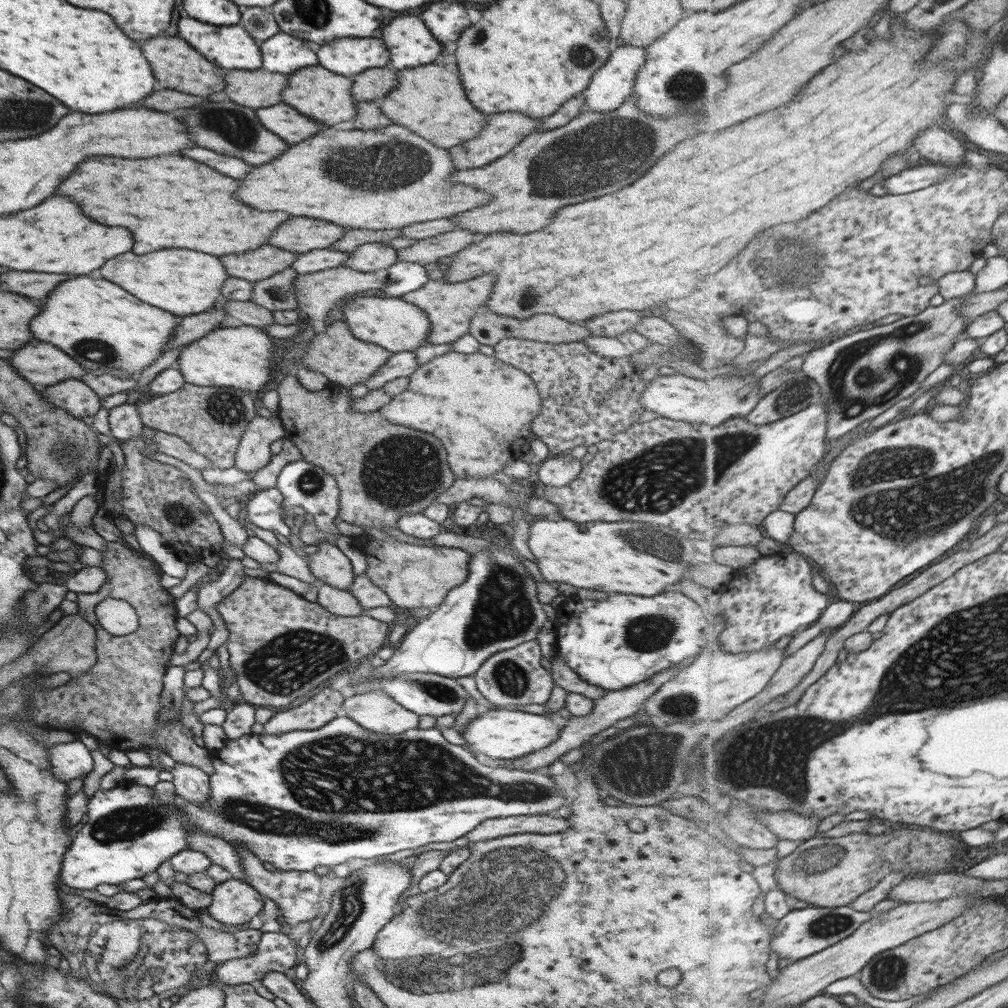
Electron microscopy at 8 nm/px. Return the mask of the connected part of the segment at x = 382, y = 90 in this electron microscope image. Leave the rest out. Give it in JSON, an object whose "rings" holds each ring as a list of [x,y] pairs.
{"rings":[[[373,68],[351,76],[351,98],[356,103],[373,101],[373,98],[383,98],[393,89],[393,70],[389,68]]]}

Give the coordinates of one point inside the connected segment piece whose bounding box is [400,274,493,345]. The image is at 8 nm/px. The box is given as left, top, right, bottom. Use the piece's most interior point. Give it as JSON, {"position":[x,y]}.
{"position":[449,306]}

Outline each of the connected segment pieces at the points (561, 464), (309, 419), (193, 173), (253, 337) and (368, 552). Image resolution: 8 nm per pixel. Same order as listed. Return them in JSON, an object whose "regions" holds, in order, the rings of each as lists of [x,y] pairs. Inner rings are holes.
{"regions":[[[[570,454],[548,456],[538,463],[537,479],[541,486],[561,487],[570,484],[582,470],[579,460]]],[[[285,375],[276,386],[277,417],[284,428],[284,438],[293,442],[303,460],[329,473],[336,481],[339,496],[337,516],[341,521],[375,529],[384,529],[384,526],[396,529],[399,516],[421,513],[441,492],[452,486],[455,476],[447,467],[446,453],[438,438],[391,424],[377,411],[351,410],[347,390],[347,387],[331,382],[317,392],[309,392],[299,384],[296,375]]],[[[175,154],[153,158],[89,156],[77,168],[73,168],[73,172],[55,188],[55,194],[73,200],[79,210],[93,222],[105,226],[121,226],[133,232],[133,254],[147,254],[161,248],[187,248],[218,257],[223,254],[248,252],[263,246],[271,232],[275,231],[275,226],[279,226],[287,218],[277,212],[257,212],[253,208],[247,208],[245,204],[239,204],[229,196],[235,186],[237,182],[233,178],[221,176],[195,160]]],[[[241,324],[215,327],[201,338],[186,343],[173,367],[181,372],[187,384],[202,387],[228,386],[258,396],[259,388],[269,382],[271,373],[275,370],[272,358],[277,346],[274,342],[257,327]]],[[[361,536],[352,540],[354,545],[367,557],[367,574],[373,587],[379,588],[390,603],[403,609],[424,609],[437,607],[446,593],[465,581],[467,563],[471,555],[458,548],[432,545],[412,545],[393,540],[379,540]]]]}

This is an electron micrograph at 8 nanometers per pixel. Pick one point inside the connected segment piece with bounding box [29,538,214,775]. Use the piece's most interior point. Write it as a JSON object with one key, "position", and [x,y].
{"position":[116,701]}

